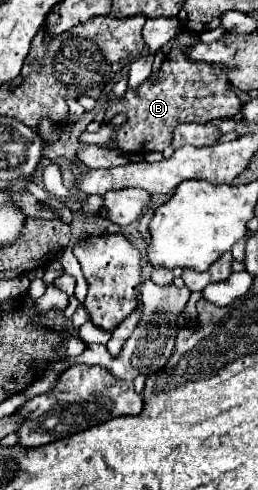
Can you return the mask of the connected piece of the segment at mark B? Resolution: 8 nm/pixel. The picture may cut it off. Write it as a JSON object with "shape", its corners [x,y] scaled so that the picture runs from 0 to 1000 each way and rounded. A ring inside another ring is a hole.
{"shape":[[[686,71],[663,104],[647,108],[632,137],[616,145],[609,169],[554,169],[523,190],[492,186],[484,202],[453,202],[438,190],[422,194],[430,214],[415,222],[407,247],[422,247],[453,231],[492,235],[492,251],[453,259],[391,259],[376,271],[314,271],[314,292],[368,292],[407,296],[438,276],[469,304],[508,312],[578,312],[578,308],[632,308],[671,288],[671,267],[702,251],[810,251],[833,243],[903,243],[934,227],[934,206],[895,182],[888,141],[880,133],[826,133],[802,124],[756,124],[717,104],[756,92],[717,71]]]}

